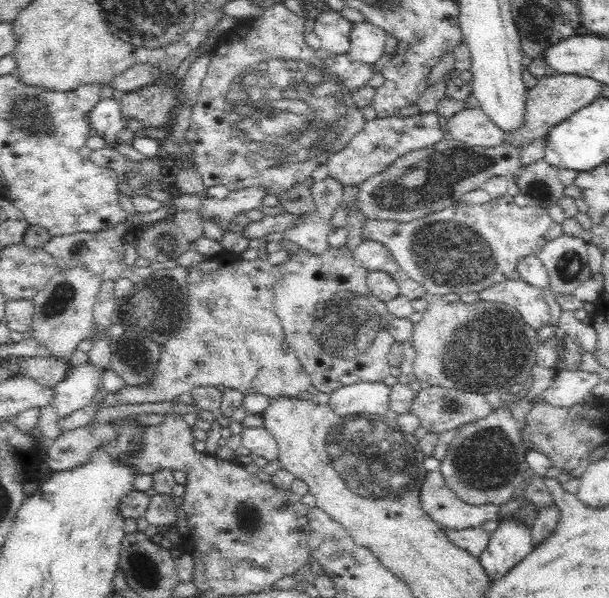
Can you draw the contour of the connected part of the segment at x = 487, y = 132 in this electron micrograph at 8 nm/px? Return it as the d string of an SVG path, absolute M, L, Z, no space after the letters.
M466 107L443 123L449 137L469 147L492 148L504 143L505 133L480 107Z

